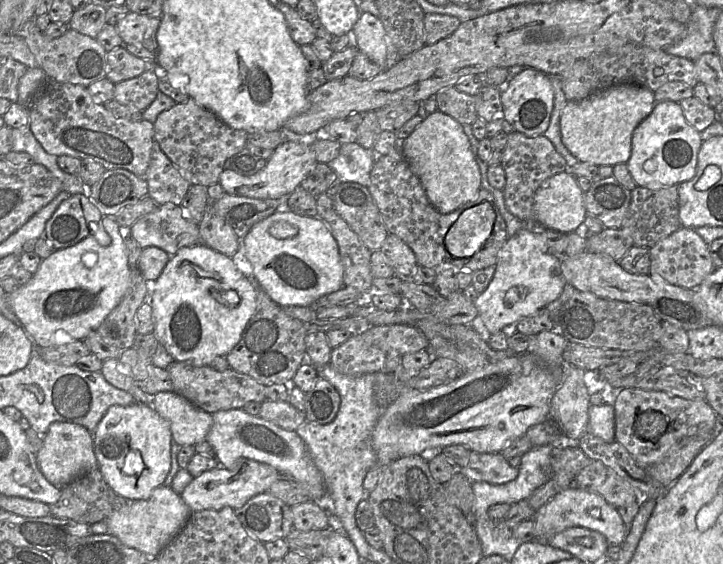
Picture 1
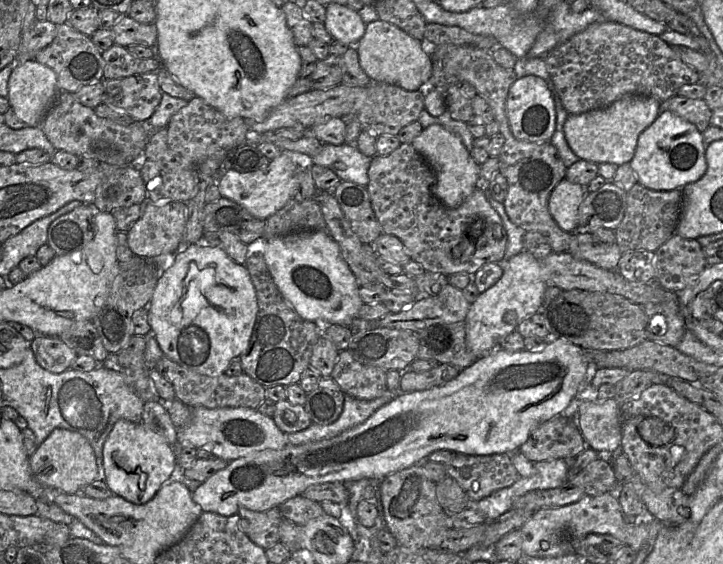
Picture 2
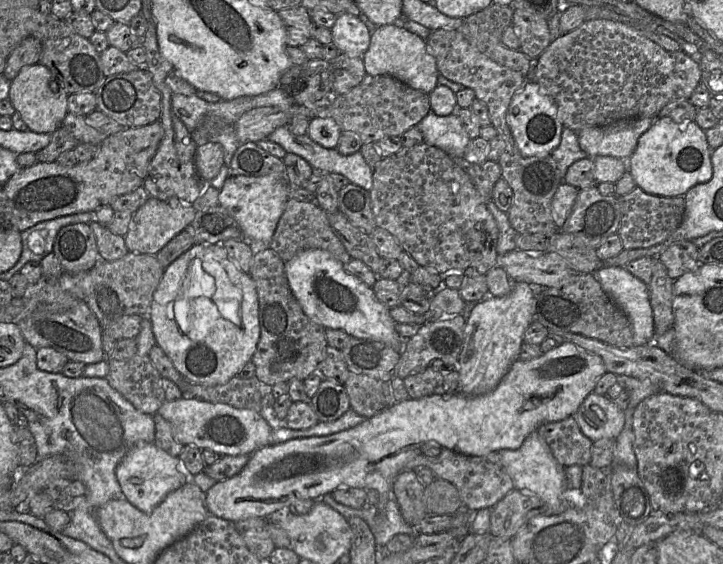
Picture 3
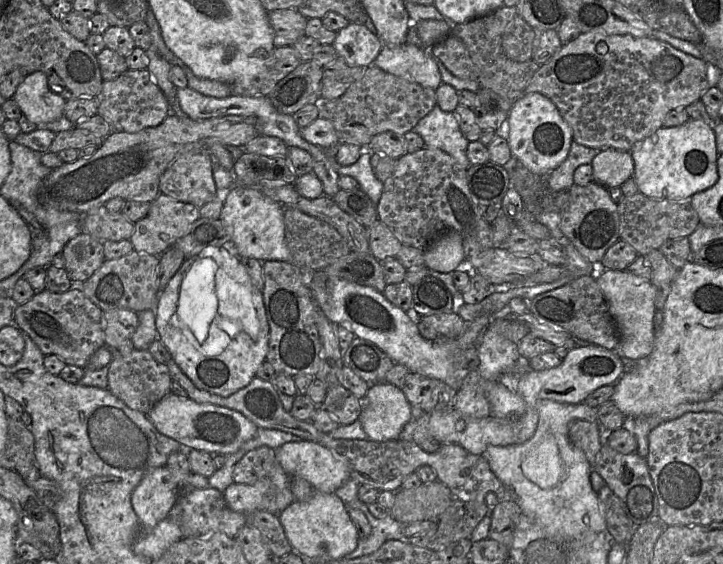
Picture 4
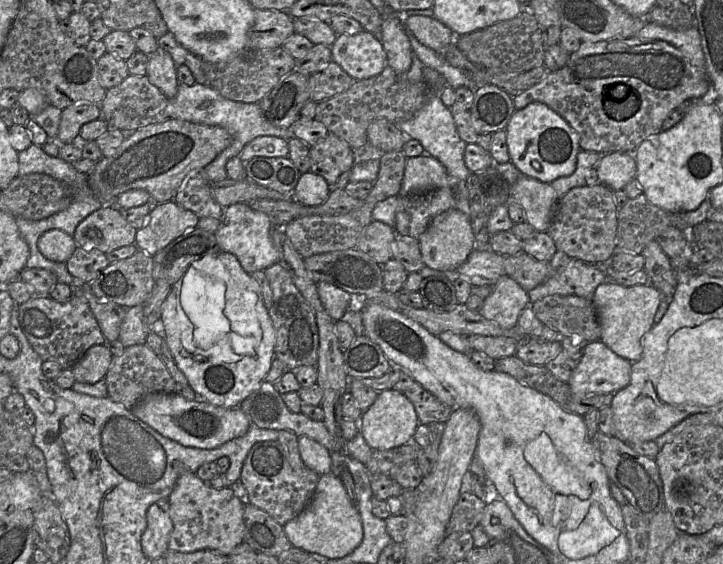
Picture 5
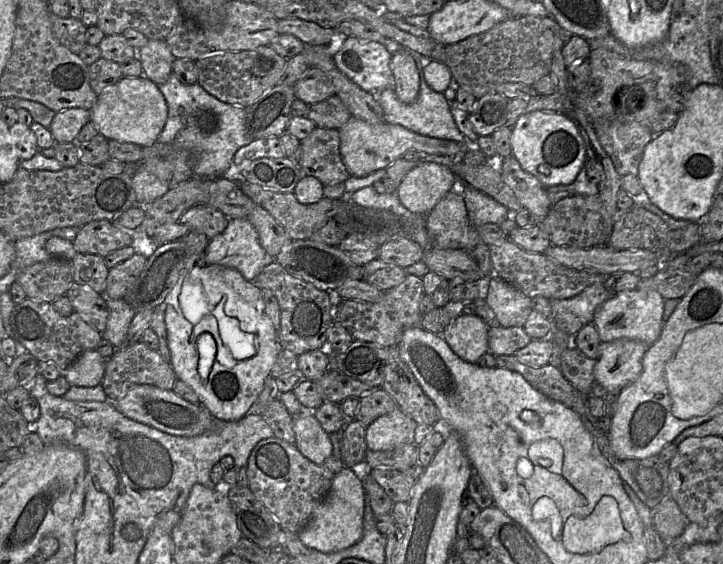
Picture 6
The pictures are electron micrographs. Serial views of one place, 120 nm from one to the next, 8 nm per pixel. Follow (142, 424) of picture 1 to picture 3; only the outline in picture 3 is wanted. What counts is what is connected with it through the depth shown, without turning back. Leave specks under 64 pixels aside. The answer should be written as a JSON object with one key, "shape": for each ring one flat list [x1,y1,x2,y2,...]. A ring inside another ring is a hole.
{"shape":[[139,442,116,468,116,477,126,500,140,511,151,514,166,496,190,481,179,457,173,457,155,443]]}

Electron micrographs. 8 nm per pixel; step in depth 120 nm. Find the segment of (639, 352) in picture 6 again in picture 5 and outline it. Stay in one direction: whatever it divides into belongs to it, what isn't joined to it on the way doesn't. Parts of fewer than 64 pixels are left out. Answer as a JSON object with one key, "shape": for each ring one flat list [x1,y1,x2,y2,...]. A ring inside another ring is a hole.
{"shape":[[601,341,589,342,567,384,579,398,615,394,630,383,631,366]]}

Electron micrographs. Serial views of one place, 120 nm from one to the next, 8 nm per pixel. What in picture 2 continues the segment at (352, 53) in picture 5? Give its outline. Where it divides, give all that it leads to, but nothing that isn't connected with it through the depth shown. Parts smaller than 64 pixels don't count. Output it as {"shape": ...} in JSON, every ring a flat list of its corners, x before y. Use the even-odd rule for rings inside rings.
{"shape":[[337,3,325,6,324,26,333,39,346,46,355,46,365,33,364,22,357,11]]}

